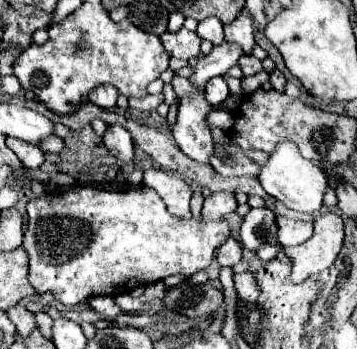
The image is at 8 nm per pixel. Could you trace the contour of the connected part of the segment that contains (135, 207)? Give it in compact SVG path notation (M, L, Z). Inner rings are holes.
M84 186L56 196L32 198L22 248L30 258L34 290L38 294L52 290L58 302L74 306L100 294L124 294L172 274L192 276L212 262L214 250L228 236L226 220L206 222L172 216L152 188L112 192Z

